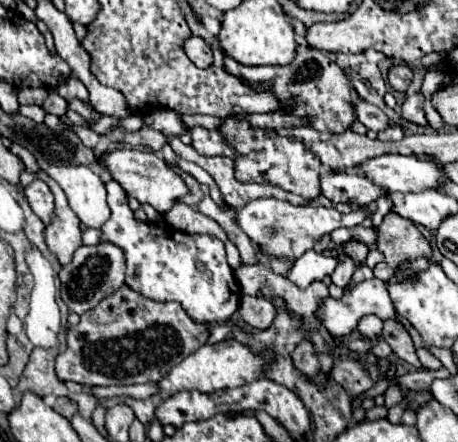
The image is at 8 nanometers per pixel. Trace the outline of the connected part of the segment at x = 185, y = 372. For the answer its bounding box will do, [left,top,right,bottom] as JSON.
[159,339,271,395]

